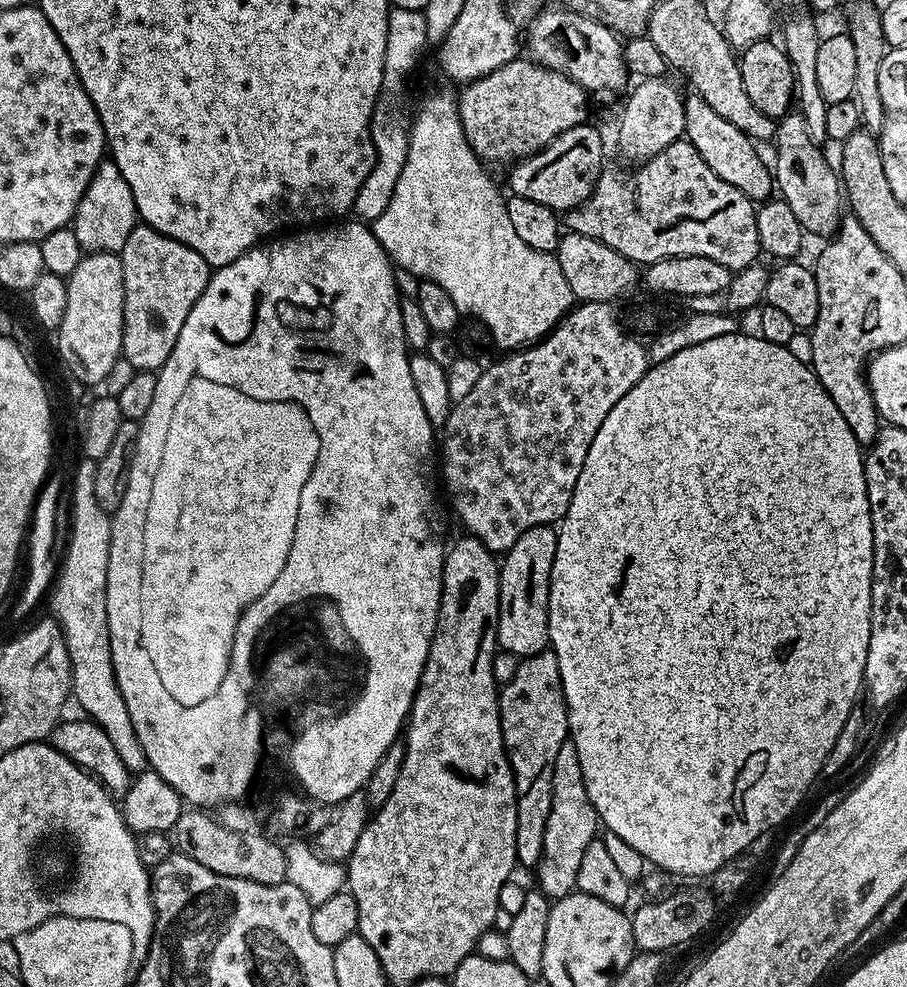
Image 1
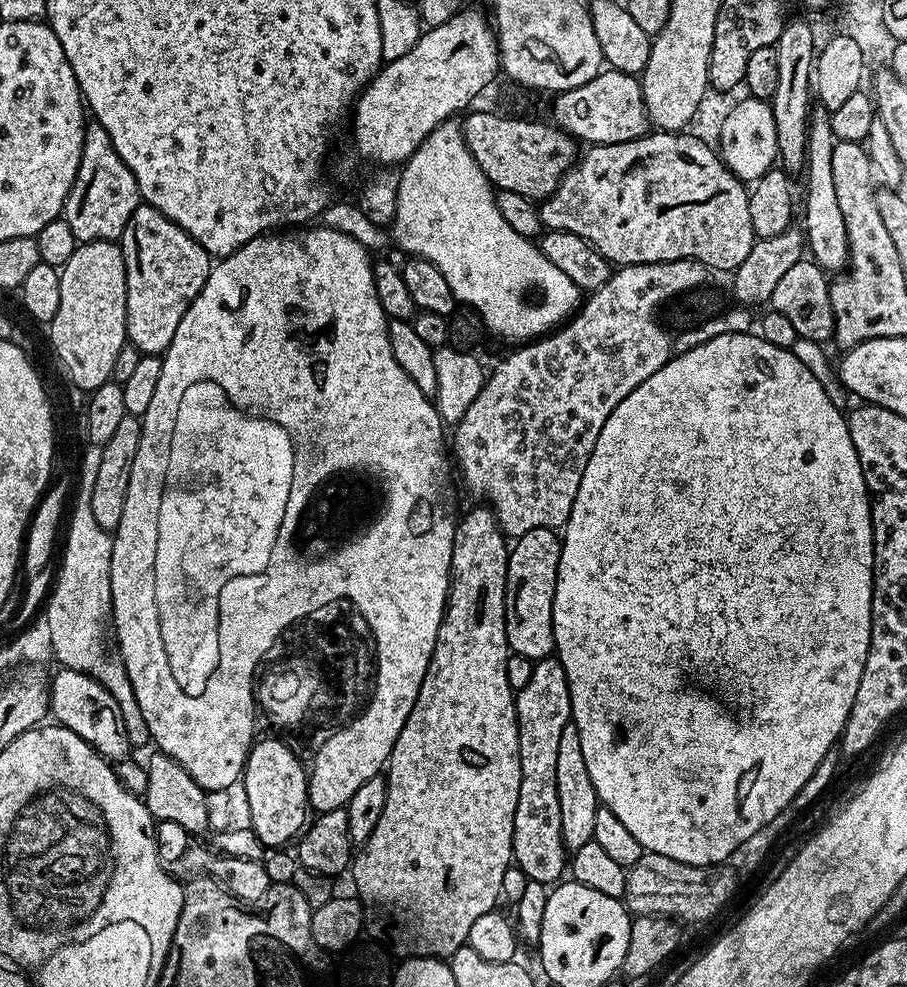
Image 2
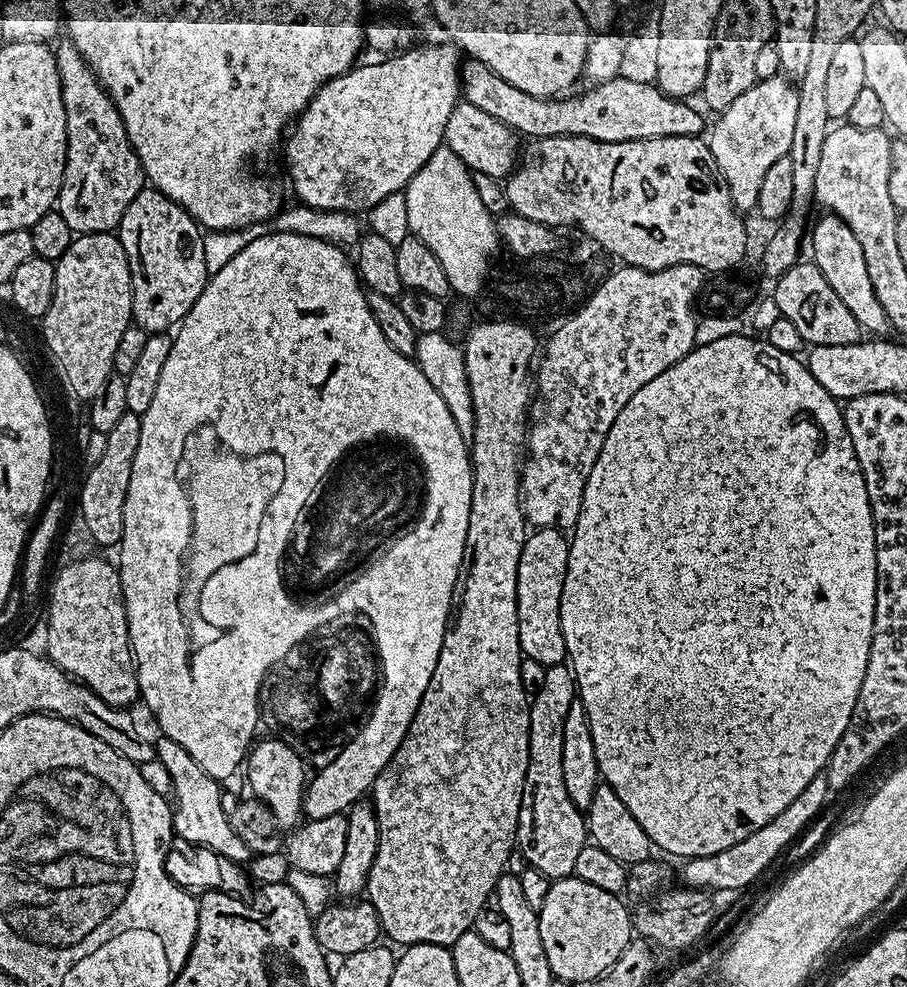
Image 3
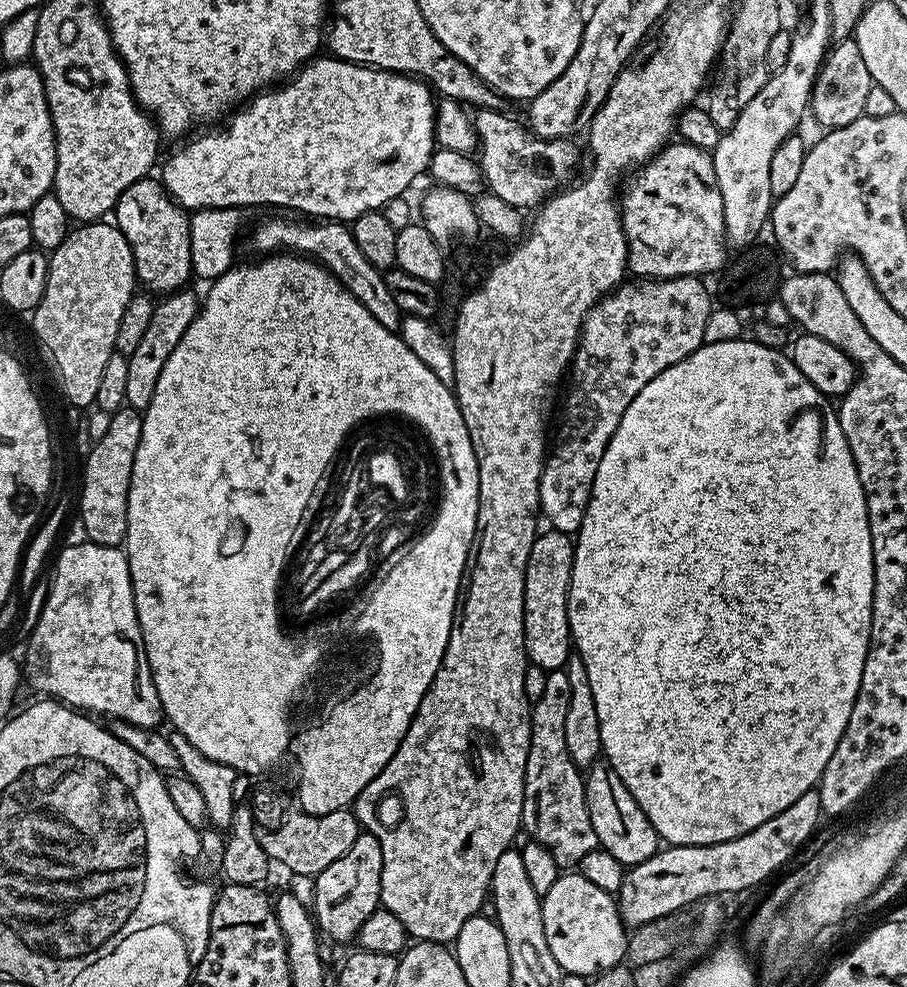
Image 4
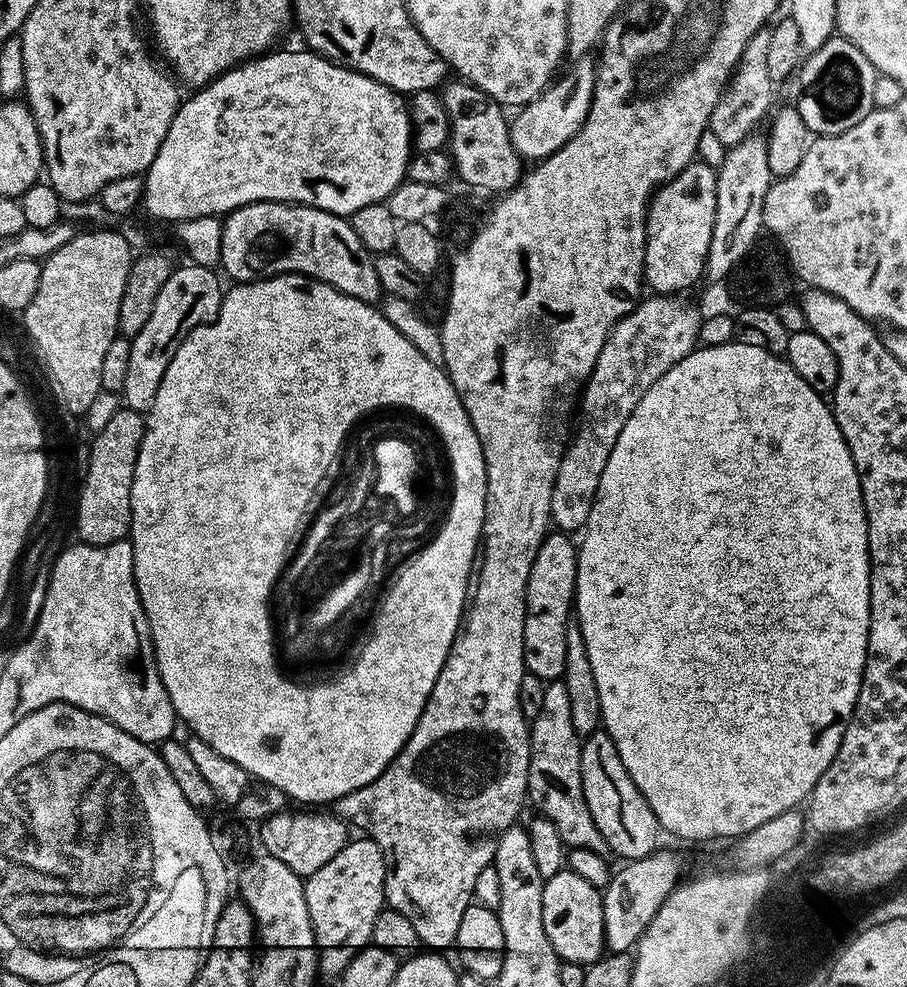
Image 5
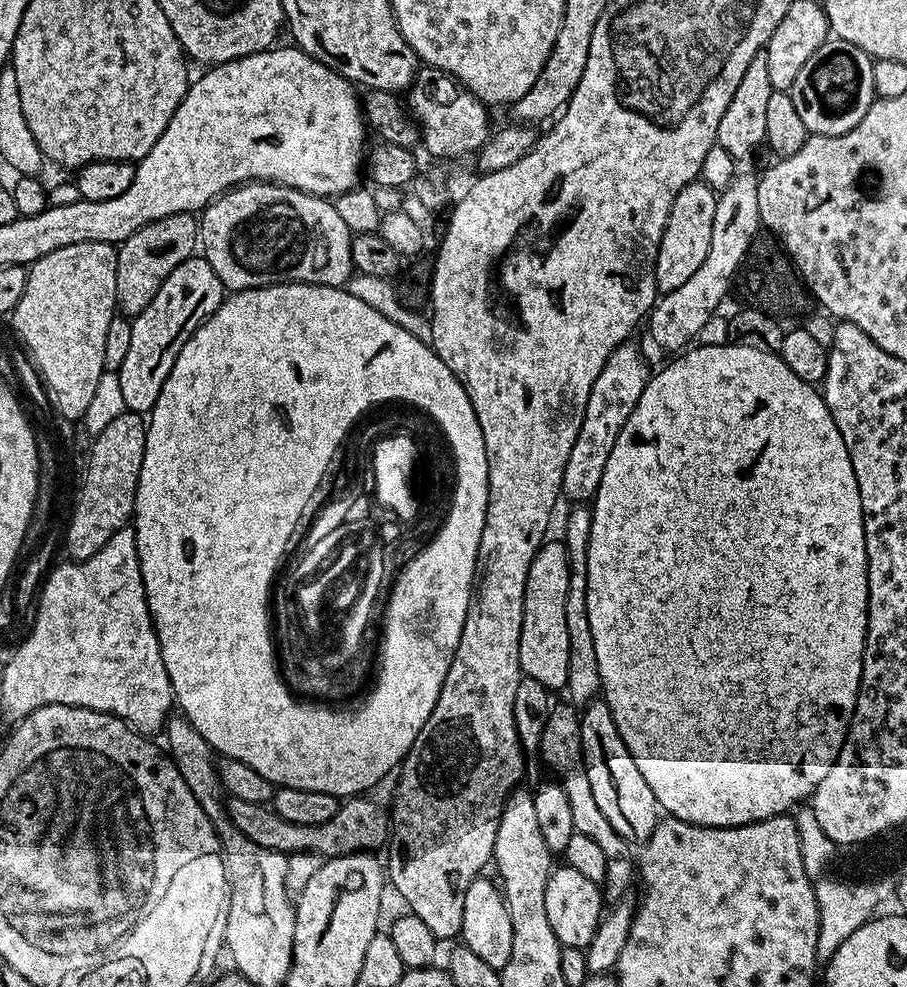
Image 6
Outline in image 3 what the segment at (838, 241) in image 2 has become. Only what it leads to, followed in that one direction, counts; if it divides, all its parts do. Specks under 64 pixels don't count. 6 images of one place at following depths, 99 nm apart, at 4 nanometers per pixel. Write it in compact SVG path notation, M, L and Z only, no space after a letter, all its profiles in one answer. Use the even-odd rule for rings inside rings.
M824 214L813 228L811 225L810 248L811 244L811 263L816 264L818 270L822 270L826 282L830 282L834 294L842 298L846 310L854 314L861 329L876 338L887 337L890 325L886 318L886 310L882 310L882 302L878 302L878 294L874 294L874 282L870 280L870 266L866 266L866 254L862 254L862 242L858 242L854 230L850 230L850 226L846 226L846 222L840 216Z

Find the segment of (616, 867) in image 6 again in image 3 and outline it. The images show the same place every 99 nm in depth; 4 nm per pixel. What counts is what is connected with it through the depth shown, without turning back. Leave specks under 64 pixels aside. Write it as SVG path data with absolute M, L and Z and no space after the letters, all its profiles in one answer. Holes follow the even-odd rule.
M567 663L555 664L546 668L546 678L542 678L542 686L531 693L528 709L530 710L530 762L526 770L526 778L522 786L522 806L518 810L518 826L516 827L516 848L527 867L546 874L550 881L569 879L578 862L578 854L582 854L585 844L589 843L588 826L585 813L566 792L566 782L562 779L562 726L566 722L566 713L570 706L577 703L576 678Z

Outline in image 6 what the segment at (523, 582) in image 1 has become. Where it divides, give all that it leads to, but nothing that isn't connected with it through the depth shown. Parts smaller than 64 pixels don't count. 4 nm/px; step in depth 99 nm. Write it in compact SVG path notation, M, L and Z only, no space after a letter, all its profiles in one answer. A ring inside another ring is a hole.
M549 539L541 544L530 562L530 574L526 574L526 594L522 610L522 638L518 646L520 671L525 676L542 682L549 690L563 689L570 674L570 634L566 631L566 590L570 590L570 562L568 547L559 539Z

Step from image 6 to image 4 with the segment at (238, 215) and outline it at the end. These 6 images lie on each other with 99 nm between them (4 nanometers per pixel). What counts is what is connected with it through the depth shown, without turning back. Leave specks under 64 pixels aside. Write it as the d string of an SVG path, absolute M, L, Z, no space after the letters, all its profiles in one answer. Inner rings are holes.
M264 220L256 228L252 236L252 244L260 251L260 254L284 254L292 253L298 256L315 258L323 264L341 286L382 322L382 326L396 330L400 327L402 313L398 302L394 302L394 294L390 294L390 286L386 286L384 272L375 268L370 262L366 262L366 254L358 250L358 242L354 242L351 227L340 222L305 222L300 220Z

